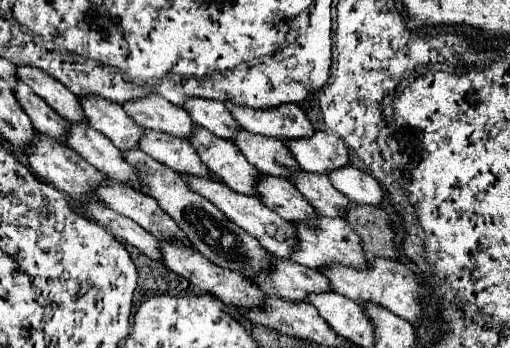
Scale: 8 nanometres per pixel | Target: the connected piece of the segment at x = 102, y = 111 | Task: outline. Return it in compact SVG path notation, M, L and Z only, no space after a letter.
M98 97L80 99L80 101L88 117L88 125L106 135L120 151L130 151L140 147L144 129L138 127L120 105Z

